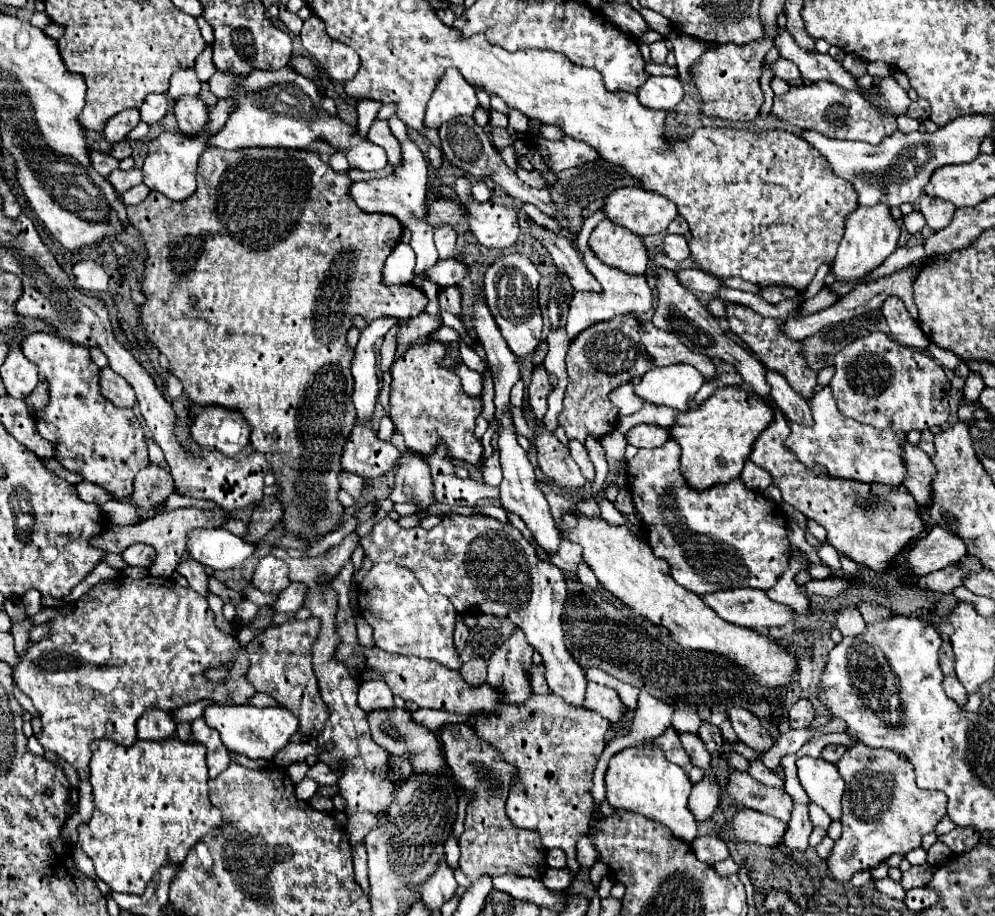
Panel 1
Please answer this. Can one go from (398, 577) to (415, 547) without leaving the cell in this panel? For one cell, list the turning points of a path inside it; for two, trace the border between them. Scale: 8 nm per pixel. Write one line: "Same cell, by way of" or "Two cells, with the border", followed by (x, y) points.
Two cells, with the border (374, 564), (380, 562), (399, 564), (402, 568), (412, 571), (413, 575), (417, 578), (417, 583), (420, 583), (424, 589)

